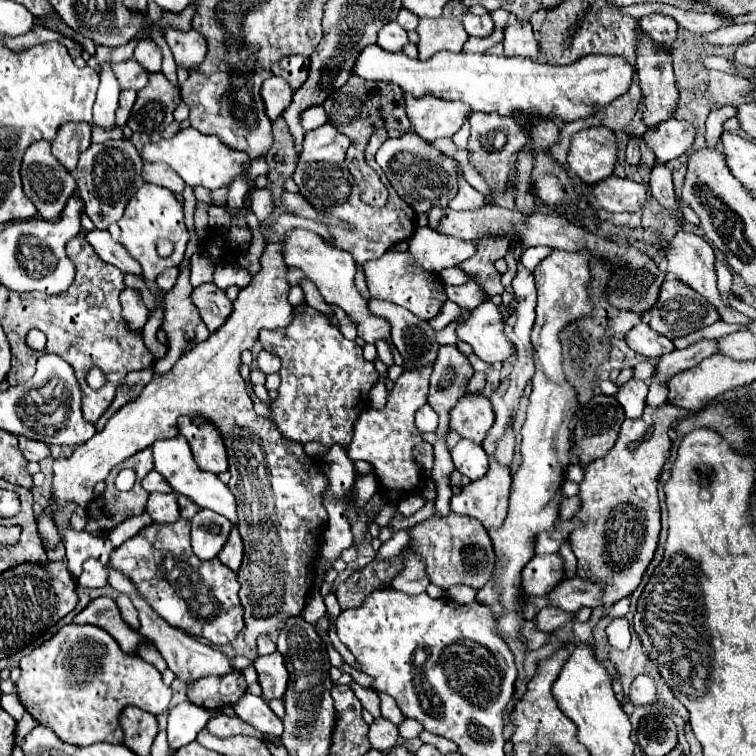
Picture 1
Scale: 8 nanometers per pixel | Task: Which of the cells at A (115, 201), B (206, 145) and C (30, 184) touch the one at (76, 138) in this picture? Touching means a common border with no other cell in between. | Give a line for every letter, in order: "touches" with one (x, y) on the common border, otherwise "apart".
A: touches (80, 156)
B: apart
C: touches (59, 161)

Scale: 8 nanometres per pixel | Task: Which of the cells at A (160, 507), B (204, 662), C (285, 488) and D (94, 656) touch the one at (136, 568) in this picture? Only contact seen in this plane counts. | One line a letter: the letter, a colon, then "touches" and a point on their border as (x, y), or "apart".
A: touches (166, 522)
B: touches (158, 614)
C: touches (240, 601)
D: apart

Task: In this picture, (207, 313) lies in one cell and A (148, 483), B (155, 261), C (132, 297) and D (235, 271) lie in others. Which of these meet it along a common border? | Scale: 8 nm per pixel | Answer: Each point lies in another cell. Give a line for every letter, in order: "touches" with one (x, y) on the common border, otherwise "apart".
A: apart
B: apart
C: apart
D: touches (218, 286)

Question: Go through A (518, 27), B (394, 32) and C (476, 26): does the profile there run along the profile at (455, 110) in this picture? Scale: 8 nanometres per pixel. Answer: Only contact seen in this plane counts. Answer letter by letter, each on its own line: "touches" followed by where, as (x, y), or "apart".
A: apart
B: apart
C: apart

